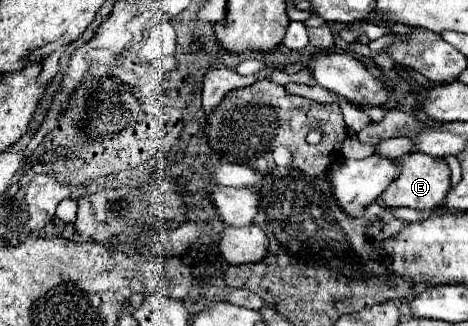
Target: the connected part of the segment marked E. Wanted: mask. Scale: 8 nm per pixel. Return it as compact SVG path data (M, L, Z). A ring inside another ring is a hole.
M410 152L398 158L396 162L400 166L400 176L382 194L382 204L386 208L406 206L414 210L432 210L444 200L446 192L450 190L450 168L444 158L432 158L420 152Z

